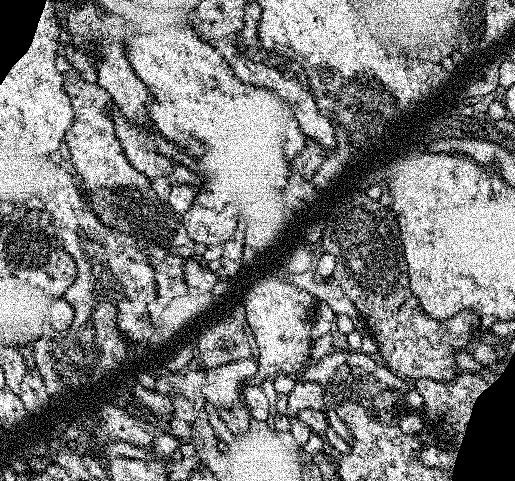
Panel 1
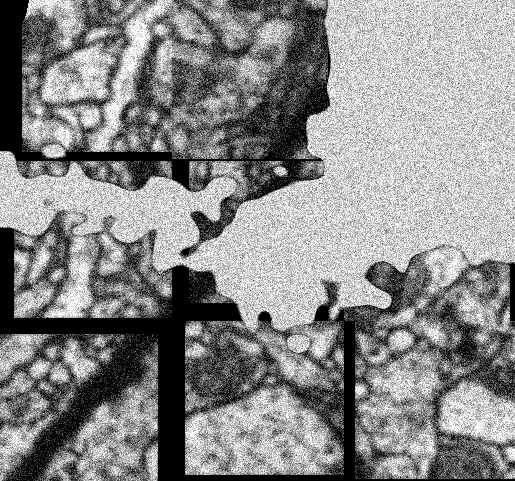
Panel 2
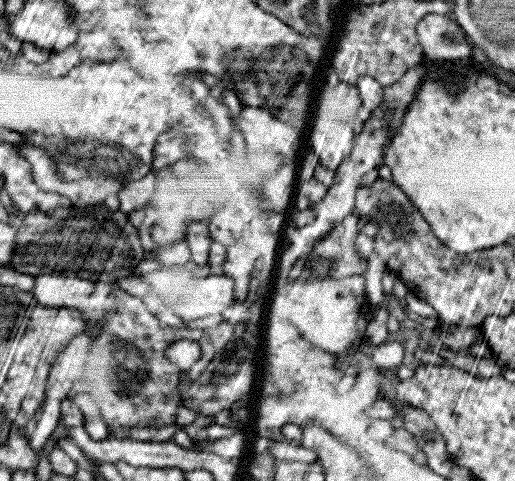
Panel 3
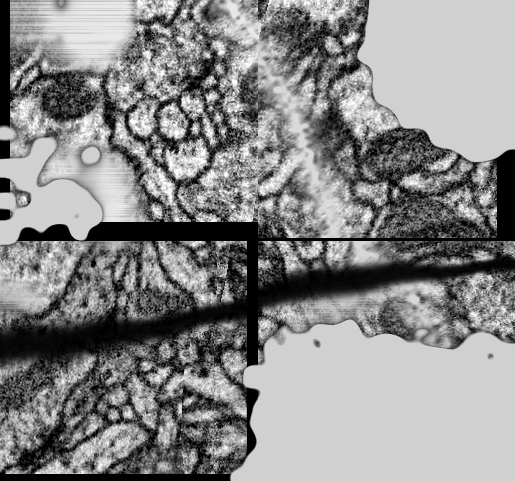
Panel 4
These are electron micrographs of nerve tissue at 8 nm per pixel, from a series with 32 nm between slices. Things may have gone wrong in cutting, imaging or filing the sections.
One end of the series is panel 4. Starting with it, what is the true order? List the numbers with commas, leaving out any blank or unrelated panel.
4, 3, 2, 1

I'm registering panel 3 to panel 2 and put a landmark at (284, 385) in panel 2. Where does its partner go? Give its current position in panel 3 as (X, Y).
(389, 157)

